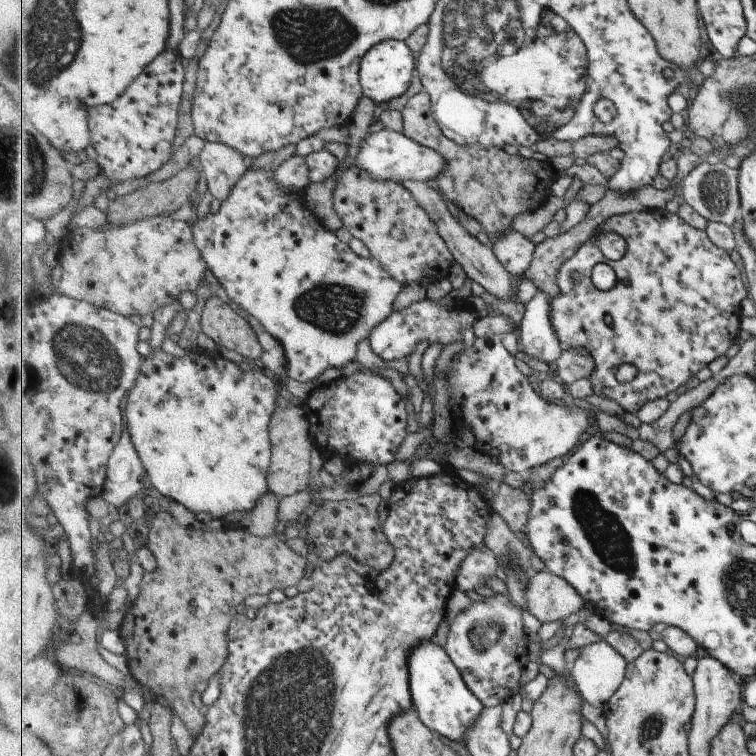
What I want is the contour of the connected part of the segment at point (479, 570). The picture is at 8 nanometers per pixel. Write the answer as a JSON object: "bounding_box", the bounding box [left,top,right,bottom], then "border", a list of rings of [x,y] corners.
{"bounding_box":[457,547,497,592],"border":[[[486,547],[475,549],[463,561],[462,569],[458,572],[457,588],[462,592],[477,590],[481,586],[487,586],[487,580],[497,577],[497,558]]]}

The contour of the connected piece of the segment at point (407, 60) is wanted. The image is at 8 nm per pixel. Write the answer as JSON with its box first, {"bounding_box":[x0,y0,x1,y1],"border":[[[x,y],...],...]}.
{"bounding_box":[360,39,418,107],"border":[[[391,39],[390,41],[380,42],[363,57],[360,66],[360,81],[365,90],[365,95],[375,104],[384,107],[389,100],[399,98],[409,90],[415,68],[418,68],[418,61],[415,62],[413,51],[406,41]]]}

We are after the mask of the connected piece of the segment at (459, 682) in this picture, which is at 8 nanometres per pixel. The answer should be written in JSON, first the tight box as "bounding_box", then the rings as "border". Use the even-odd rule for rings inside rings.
{"bounding_box":[410,641,486,743],"border":[[[425,641],[410,658],[410,685],[414,709],[419,718],[436,734],[463,743],[470,728],[479,720],[486,707],[463,680],[462,671],[451,660],[450,654],[436,641]]]}

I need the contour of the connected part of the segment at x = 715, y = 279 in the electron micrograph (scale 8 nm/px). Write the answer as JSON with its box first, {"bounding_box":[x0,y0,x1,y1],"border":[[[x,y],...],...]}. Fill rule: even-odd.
{"bounding_box":[551,208,750,414],"border":[[[667,208],[615,215],[600,228],[626,238],[626,255],[614,261],[605,256],[593,237],[586,240],[575,256],[560,266],[557,277],[560,293],[552,297],[551,318],[564,352],[586,348],[594,356],[594,369],[589,378],[594,394],[615,401],[625,412],[637,414],[648,402],[679,391],[689,378],[729,352],[739,336],[741,302],[750,298],[750,294],[730,252],[718,247],[706,230],[695,228]],[[599,262],[609,264],[616,272],[618,281],[611,290],[602,291],[593,284],[593,269]],[[573,272],[581,274],[578,282],[573,282]],[[625,362],[633,364],[638,372],[633,381],[621,384],[615,374]]]}

